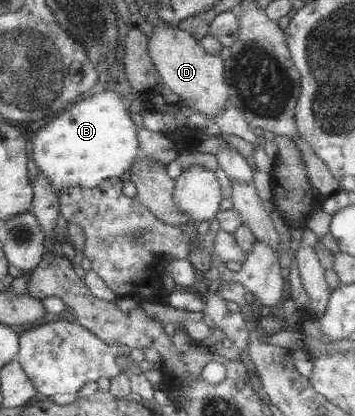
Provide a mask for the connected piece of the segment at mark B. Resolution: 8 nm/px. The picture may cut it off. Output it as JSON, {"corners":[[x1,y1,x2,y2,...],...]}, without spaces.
{"corners":[[109,88,60,112,32,138,32,159,37,170,51,179,57,191,69,187,95,188,102,180,121,176,138,157,136,126,127,111,119,92]]}

